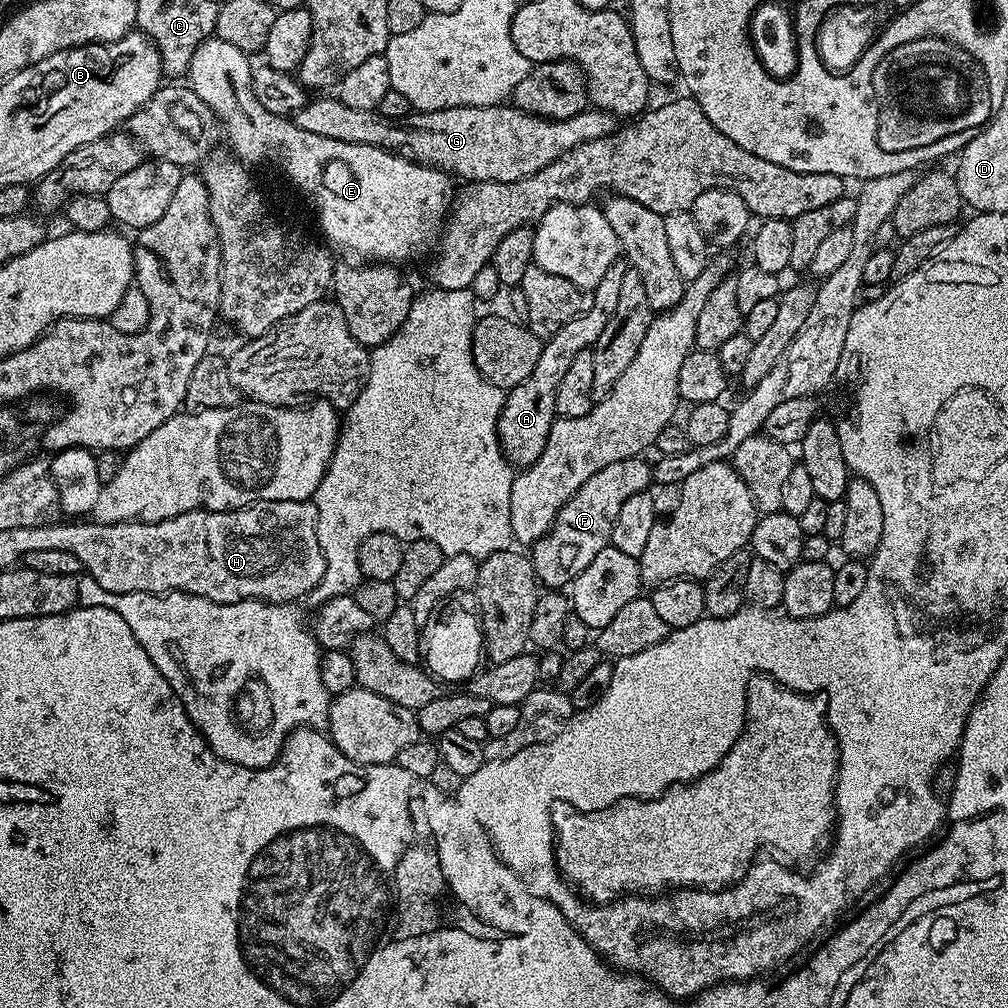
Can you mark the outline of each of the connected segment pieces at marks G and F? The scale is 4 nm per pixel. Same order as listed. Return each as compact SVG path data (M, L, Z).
M328 94L321 100L309 99L306 106L297 112L294 119L302 130L310 134L322 134L322 138L334 138L338 142L347 144L365 144L386 148L390 152L407 156L418 164L428 164L432 168L439 168L453 177L461 176L464 182L518 182L522 178L530 178L530 174L538 174L550 162L554 162L562 154L574 150L580 144L597 140L603 136L610 136L617 131L618 120L610 112L599 110L585 110L574 114L574 118L561 120L547 120L534 114L526 114L521 108L509 106L507 103L494 106L462 106L461 108L443 108L433 112L417 112L404 117L403 120L391 120L378 110L354 110L354 106L346 106L338 98L332 100Z
M631 456L612 462L598 470L577 490L556 515L555 521L530 550L537 581L546 588L564 588L590 566L595 555L609 547L614 520L622 508L622 502L636 493L647 491L653 483L652 464L645 457Z

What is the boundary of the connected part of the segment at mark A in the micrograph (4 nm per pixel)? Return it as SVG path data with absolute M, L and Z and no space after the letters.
M618 258L614 261L610 270L602 274L602 282L598 282L598 286L591 289L590 310L586 310L586 314L582 314L578 319L566 322L566 326L562 326L558 334L543 341L544 349L538 358L538 366L534 366L530 378L526 378L526 382L518 386L507 389L496 433L505 458L517 469L523 470L538 462L538 454L542 454L546 446L552 421L557 419L554 398L558 394L558 382L562 382L562 377L566 375L566 370L570 362L574 362L575 356L589 351L602 334L602 330L606 330L606 322L610 322L614 310L618 310L618 293L622 287L622 278L628 269L629 265L623 259Z

